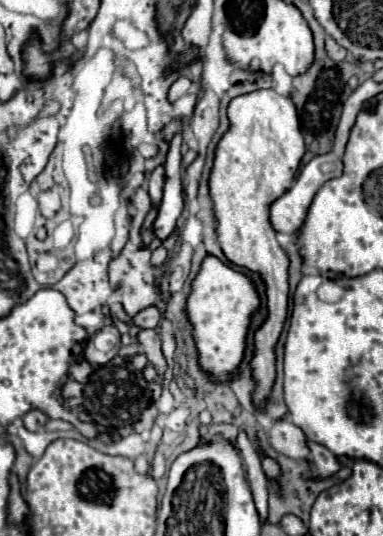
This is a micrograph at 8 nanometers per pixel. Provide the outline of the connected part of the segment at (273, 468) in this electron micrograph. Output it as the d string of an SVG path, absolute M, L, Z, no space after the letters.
M263 454L261 464L263 464L263 472L269 482L271 482L271 478L279 478L279 464L275 462L275 458L269 458L267 454Z

